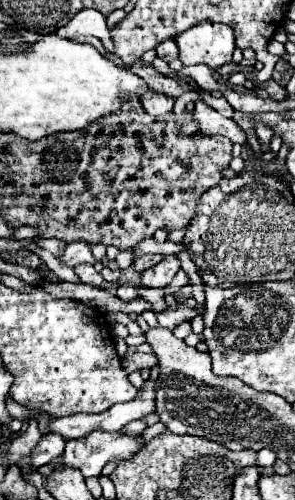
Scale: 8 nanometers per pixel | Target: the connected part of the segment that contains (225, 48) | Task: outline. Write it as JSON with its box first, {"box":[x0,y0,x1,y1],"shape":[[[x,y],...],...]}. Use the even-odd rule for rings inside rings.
{"box":[174,22,236,70],"shape":[[[214,22],[196,24],[174,40],[180,48],[182,64],[206,64],[212,70],[232,62],[232,52],[236,48],[230,26]]]}

